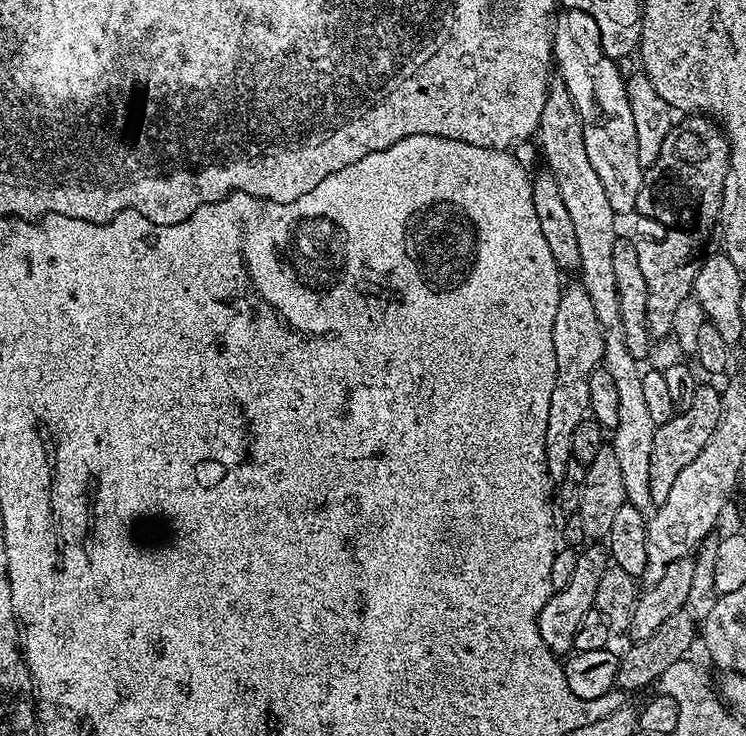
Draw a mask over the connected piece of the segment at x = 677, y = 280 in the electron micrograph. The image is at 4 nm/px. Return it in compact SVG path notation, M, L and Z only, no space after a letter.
M692 114L677 123L666 134L666 142L658 150L658 158L647 165L638 190L637 213L641 212L648 220L661 224L660 240L635 241L638 250L638 266L642 270L642 279L646 281L646 326L653 341L672 336L674 314L678 314L681 302L693 295L692 287L700 269L700 259L705 255L708 235L715 233L720 219L720 207L724 201L724 178L728 166L728 138L715 119L703 114Z

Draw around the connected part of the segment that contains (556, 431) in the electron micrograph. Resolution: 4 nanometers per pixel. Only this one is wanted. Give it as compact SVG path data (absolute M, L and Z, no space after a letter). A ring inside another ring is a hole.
M576 282L563 289L558 302L558 314L554 314L554 391L550 393L550 414L546 421L546 466L549 477L560 481L566 474L566 466L572 461L572 439L578 422L589 415L590 374L601 367L604 359L604 339L598 322L594 302L584 289L583 283Z

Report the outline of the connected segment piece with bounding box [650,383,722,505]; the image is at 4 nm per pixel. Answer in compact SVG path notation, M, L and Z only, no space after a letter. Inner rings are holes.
M701 383L696 389L694 398L687 408L677 411L670 422L659 425L654 434L654 446L650 446L650 498L653 505L664 504L670 495L670 486L678 479L678 474L685 466L690 466L694 458L702 451L702 446L710 442L710 434L720 421L720 398L722 392L719 387Z

